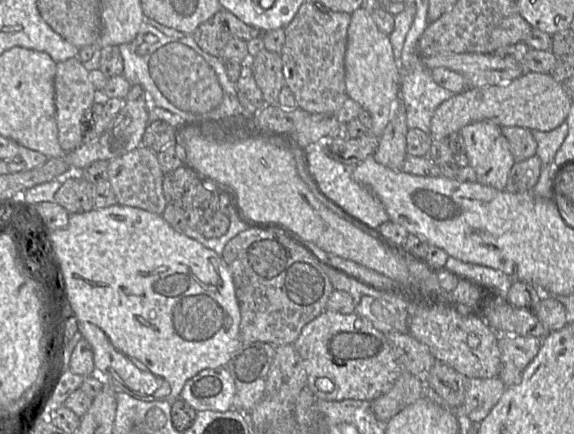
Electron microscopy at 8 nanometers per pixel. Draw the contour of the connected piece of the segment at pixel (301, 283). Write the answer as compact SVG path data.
M279 226L240 232L227 242L221 257L233 278L241 314L241 342L265 342L275 347L292 344L302 328L326 309L334 290L321 261Z

